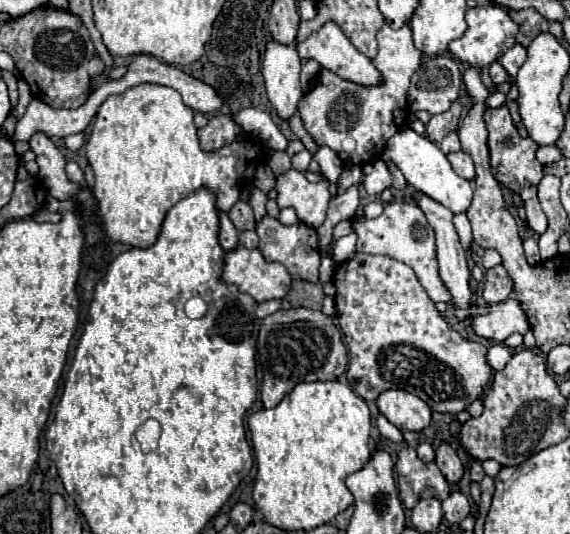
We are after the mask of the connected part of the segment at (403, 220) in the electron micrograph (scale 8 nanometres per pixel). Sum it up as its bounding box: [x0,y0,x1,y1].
[354,202,442,302]

